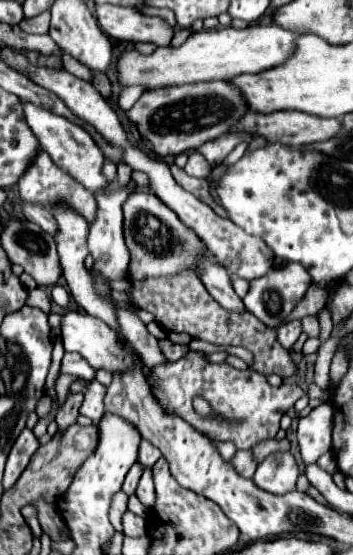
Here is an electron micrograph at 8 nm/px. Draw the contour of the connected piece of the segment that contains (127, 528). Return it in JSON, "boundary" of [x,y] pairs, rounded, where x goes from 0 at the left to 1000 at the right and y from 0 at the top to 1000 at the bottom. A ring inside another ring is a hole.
{"boundary":[[[368,921],[351,924],[346,946],[351,946],[351,964],[363,964],[363,968],[408,968],[414,964],[414,939]]]}

